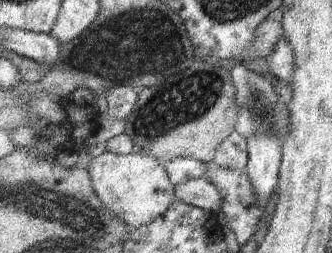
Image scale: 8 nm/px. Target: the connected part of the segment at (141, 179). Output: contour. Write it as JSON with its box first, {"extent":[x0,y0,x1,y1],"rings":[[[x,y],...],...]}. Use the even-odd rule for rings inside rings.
{"extent":[88,151,176,229],"rings":[[[106,151],[92,159],[88,170],[93,190],[104,207],[134,229],[162,217],[176,200],[175,185],[170,181],[169,173],[163,164],[148,154],[135,152],[119,156]]]}

